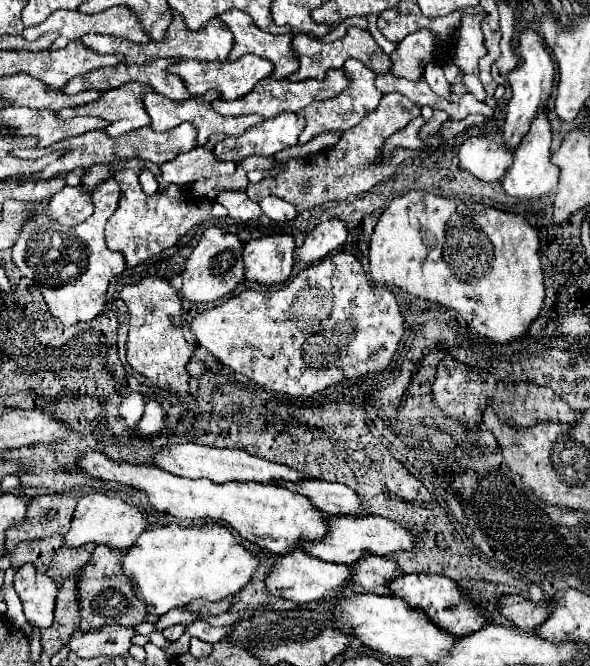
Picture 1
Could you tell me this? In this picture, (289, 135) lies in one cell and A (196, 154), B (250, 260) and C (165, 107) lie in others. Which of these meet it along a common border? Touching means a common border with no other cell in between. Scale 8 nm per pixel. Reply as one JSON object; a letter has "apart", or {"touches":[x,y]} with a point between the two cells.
{"A":{"touches":[216,158]},"B":"apart","C":{"touches":[246,130]}}

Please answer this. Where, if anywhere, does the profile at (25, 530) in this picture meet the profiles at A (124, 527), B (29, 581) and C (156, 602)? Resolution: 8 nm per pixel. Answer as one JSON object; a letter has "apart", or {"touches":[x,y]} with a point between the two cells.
{"A":{"touches":[72,516]},"B":"apart","C":"apart"}

